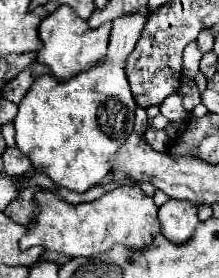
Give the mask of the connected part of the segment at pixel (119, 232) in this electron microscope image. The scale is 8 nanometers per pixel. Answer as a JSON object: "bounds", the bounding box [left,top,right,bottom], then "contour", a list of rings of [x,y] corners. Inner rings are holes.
{"bounds":[19,184,159,258],"contour":[[[137,184],[119,186],[101,198],[83,204],[67,204],[51,190],[39,190],[35,200],[39,202],[41,212],[35,216],[35,222],[27,226],[29,232],[19,242],[23,250],[31,246],[45,246],[47,250],[57,250],[73,258],[93,256],[111,250],[115,244],[145,248],[153,242],[153,234],[159,232],[157,206],[153,198],[145,196]]]}

